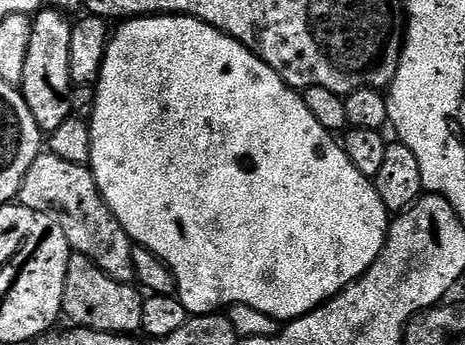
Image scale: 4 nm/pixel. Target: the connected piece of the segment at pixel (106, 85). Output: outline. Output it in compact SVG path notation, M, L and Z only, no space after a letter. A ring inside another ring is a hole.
M193 16L131 18L119 28L122 29L119 32L117 29L110 37L110 44L106 47L106 57L102 63L102 72L98 75L96 81L95 110L93 116L88 120L90 133L92 134L92 158L88 167L94 173L94 180L98 184L99 194L102 195L104 202L112 210L112 214L120 222L123 230L130 235L131 241L135 245L152 250L152 254L159 256L170 267L170 272L174 275L174 280L178 284L176 293L178 301L185 306L190 316L208 316L217 313L219 310L229 309L232 304L243 304L244 306L252 306L252 310L260 310L264 314L268 314L273 320L289 322L298 316L316 310L325 300L331 300L336 294L340 294L349 284L353 284L355 280L361 278L370 269L372 262L376 262L380 250L386 244L386 235L390 233L391 213L387 212L373 179L360 174L360 170L356 170L356 166L352 166L352 162L348 162L348 154L342 149L341 143L331 133L326 132L324 126L320 126L320 122L316 122L316 118L312 118L308 106L304 106L301 95L295 89L289 88L259 56L249 52L240 41L226 35L220 29L206 24L203 20L195 20Z

